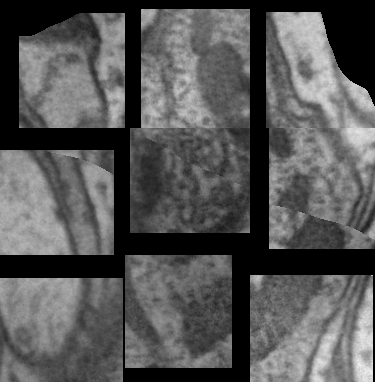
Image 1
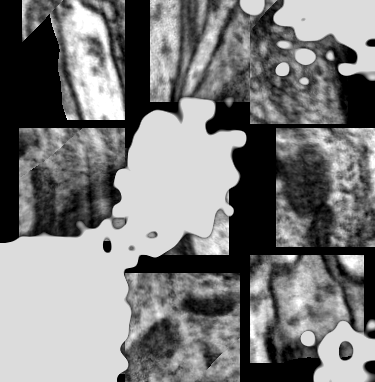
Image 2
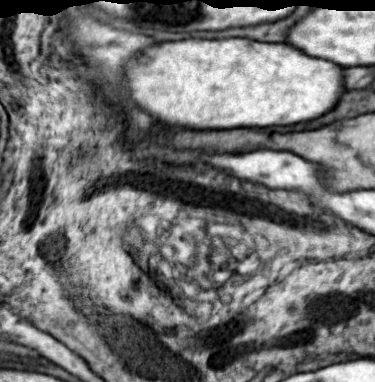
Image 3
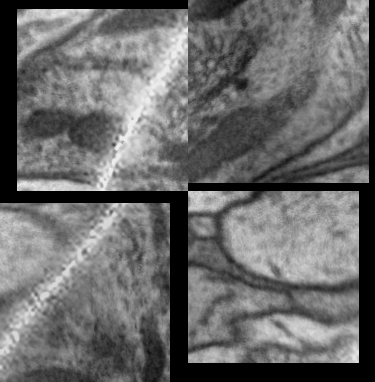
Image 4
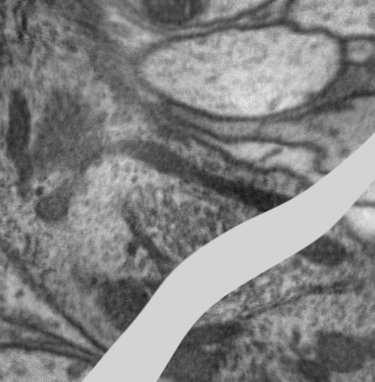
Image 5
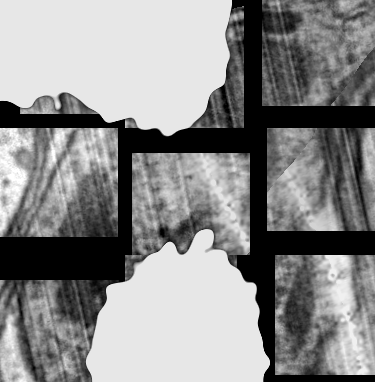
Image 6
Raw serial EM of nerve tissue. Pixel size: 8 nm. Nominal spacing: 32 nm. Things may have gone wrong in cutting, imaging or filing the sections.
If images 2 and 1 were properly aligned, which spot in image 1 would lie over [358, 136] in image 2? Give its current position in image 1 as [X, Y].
[177, 127]

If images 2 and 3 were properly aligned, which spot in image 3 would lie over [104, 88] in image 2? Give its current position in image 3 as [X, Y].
[342, 381]

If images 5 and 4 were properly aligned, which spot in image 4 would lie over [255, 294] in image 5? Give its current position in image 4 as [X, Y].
[164, 109]

